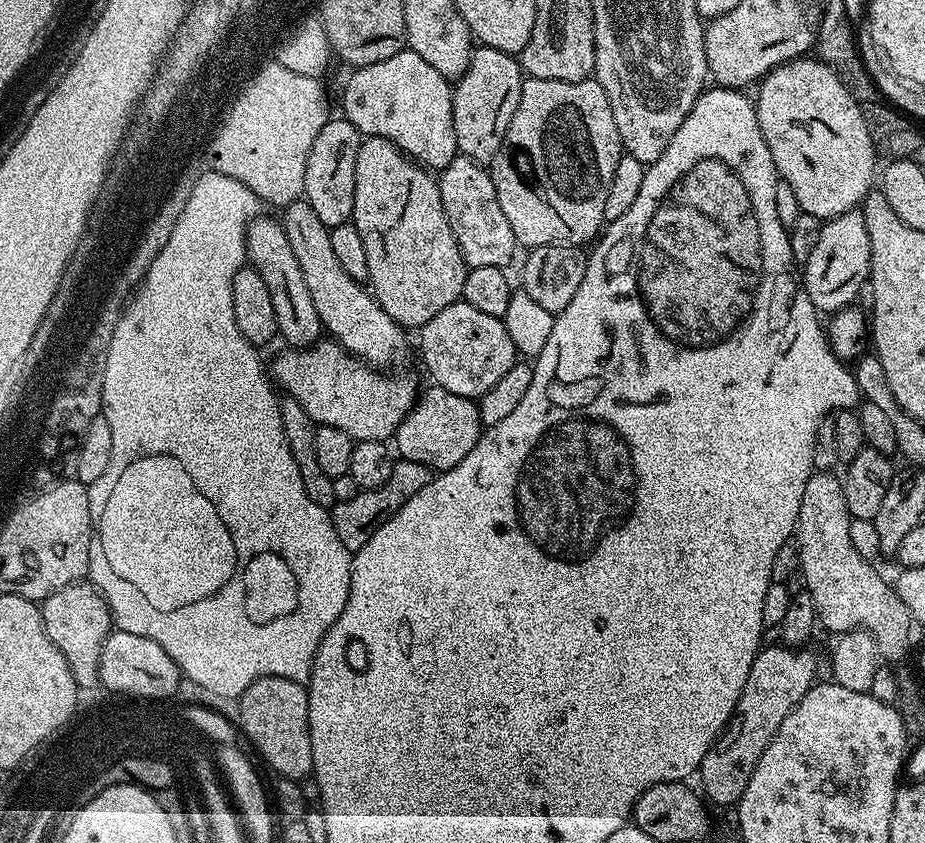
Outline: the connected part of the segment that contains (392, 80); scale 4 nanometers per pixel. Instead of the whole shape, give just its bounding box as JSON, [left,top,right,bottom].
[342,50,456,170]

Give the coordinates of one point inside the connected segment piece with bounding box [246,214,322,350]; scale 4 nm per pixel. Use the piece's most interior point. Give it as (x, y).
(268, 250)

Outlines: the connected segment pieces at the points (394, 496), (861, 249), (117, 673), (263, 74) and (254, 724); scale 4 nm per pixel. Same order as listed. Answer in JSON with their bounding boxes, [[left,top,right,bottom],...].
[[330,459,433,554],[802,210,871,314],[100,630,182,700],[210,60,330,208],[238,676,312,781]]

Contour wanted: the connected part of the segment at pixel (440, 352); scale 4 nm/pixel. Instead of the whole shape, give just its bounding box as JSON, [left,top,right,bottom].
[418,298,518,398]

